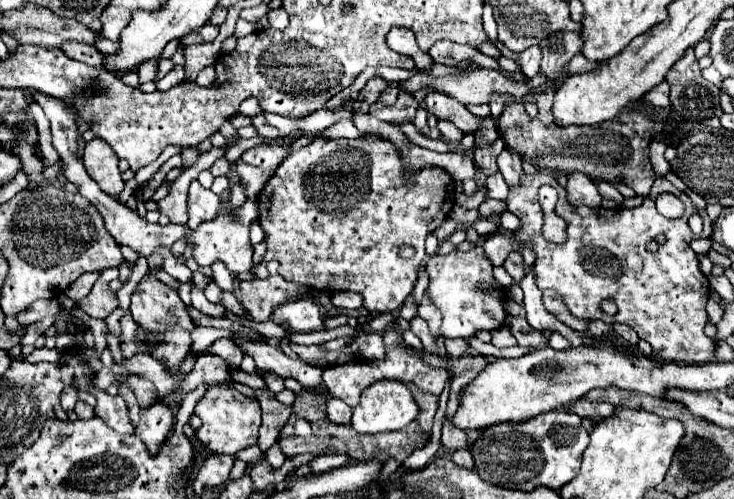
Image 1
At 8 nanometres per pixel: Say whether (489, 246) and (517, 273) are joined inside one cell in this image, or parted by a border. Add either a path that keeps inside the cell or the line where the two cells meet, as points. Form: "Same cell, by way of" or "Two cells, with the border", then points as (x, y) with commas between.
Two cells, with the border (503, 266), (503, 264), (506, 262), (506, 259), (510, 256), (510, 253), (513, 253), (518, 248)

